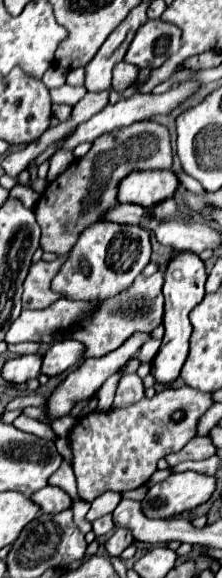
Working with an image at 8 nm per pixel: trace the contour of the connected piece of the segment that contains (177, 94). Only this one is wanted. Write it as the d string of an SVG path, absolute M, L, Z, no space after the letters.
M188 79L188 81L182 81L178 87L172 87L170 91L162 93L162 95L154 95L154 93L144 93L144 95L132 95L130 99L120 99L116 105L106 105L100 113L96 113L92 119L80 123L74 133L70 133L68 137L62 139L58 151L64 151L64 149L74 149L78 147L80 143L92 143L96 137L104 135L104 133L110 133L118 127L126 127L126 125L132 125L136 121L144 121L144 119L150 119L152 115L164 115L164 113L170 113L174 107L178 107L188 95L192 95L196 89L198 89L198 81L194 79Z

